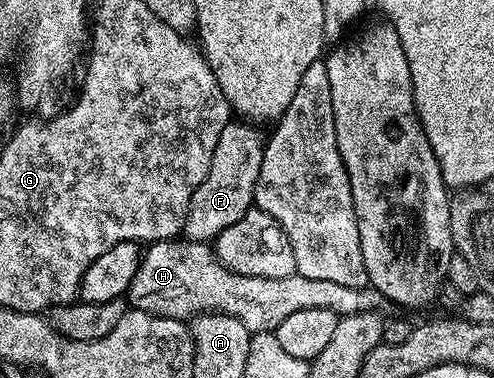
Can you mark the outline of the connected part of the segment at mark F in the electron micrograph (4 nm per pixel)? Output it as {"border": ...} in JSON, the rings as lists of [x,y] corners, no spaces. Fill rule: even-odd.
{"border":[[[231,120],[226,123],[224,132],[220,132],[220,140],[216,140],[216,152],[212,152],[212,164],[208,168],[208,176],[196,188],[192,200],[188,204],[186,219],[181,233],[189,241],[213,243],[224,228],[236,224],[244,212],[254,206],[254,189],[262,163],[262,147],[264,134],[245,120]]]}

